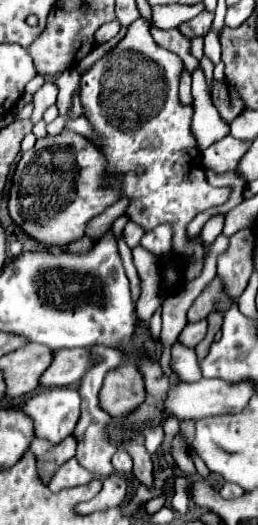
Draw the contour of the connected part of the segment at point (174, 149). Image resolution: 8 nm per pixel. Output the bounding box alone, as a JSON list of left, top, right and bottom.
[79,18,229,264]

